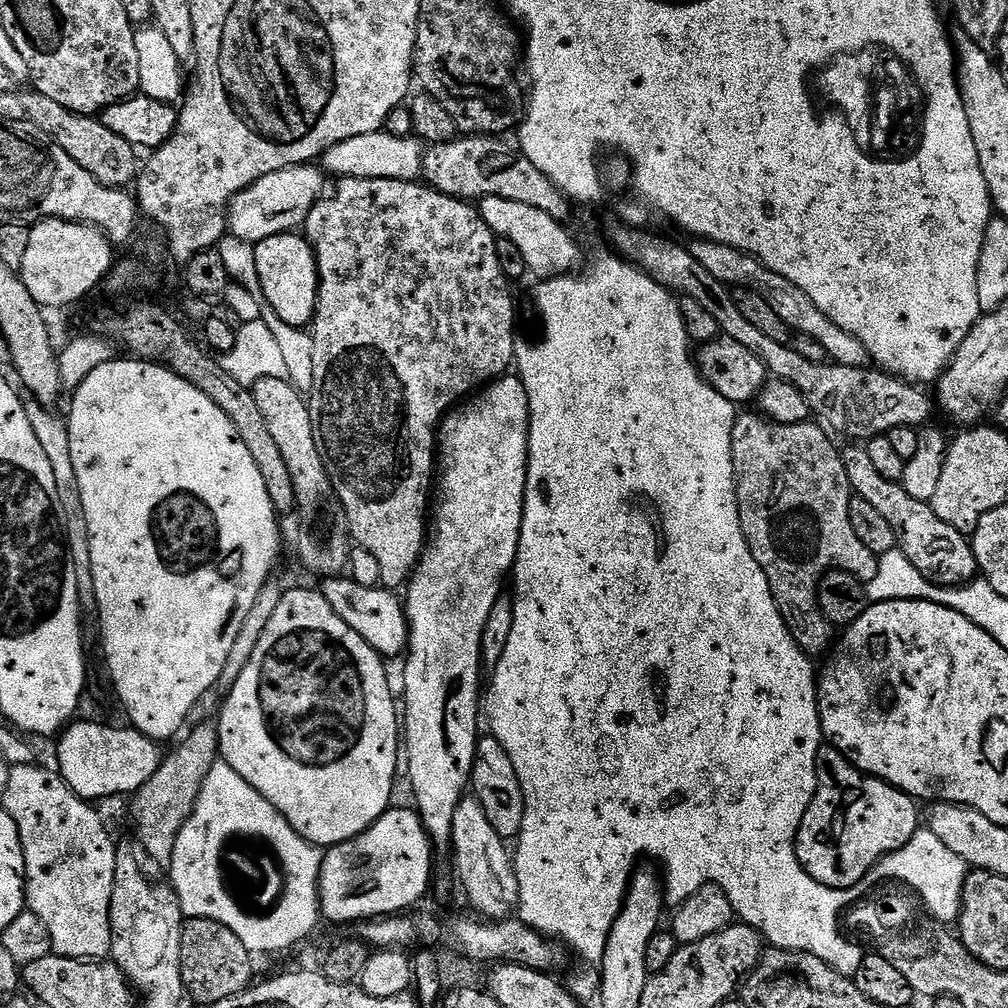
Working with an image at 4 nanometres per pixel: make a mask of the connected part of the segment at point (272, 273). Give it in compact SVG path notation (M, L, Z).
M295 231L280 232L276 236L266 238L261 244L255 245L256 261L258 262L258 278L263 299L286 322L295 328L307 329L316 314L316 297L320 295L320 272L316 268L316 256L312 252L312 245L303 235Z

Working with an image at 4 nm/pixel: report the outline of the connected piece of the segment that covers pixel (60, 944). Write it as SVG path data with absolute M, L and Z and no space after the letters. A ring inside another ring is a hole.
M20 762L11 769L8 777L8 785L2 793L2 807L8 811L10 818L14 818L14 826L18 826L18 834L24 851L24 899L27 911L33 912L42 922L46 924L46 930L50 930L50 942L53 953L57 956L69 956L75 960L99 960L103 961L112 951L112 927L110 926L110 898L114 890L114 874L116 873L116 849L117 841L113 833L106 830L102 824L97 809L89 801L84 800L60 777L59 771L51 767L39 768L35 762Z

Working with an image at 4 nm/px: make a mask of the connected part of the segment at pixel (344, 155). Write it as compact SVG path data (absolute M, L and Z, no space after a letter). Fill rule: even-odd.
M381 130L370 134L358 134L354 138L346 138L334 146L330 146L324 151L322 168L329 177L336 176L335 178L416 182L422 176L422 161L425 151L425 145L419 139L407 136L394 137L385 130Z

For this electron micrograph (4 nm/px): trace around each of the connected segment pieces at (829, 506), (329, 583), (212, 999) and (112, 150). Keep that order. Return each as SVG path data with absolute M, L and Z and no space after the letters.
M763 414L755 415L737 415L732 431L732 461L742 534L750 546L750 554L754 554L754 562L762 566L770 582L774 602L794 642L798 642L809 656L823 657L833 647L834 625L822 614L816 597L820 580L824 573L839 570L854 574L859 580L870 581L878 574L878 558L862 546L862 538L858 538L854 526L850 526L850 502L854 493L850 478L846 478L841 449L832 445L833 437L816 422L779 424Z
M328 578L323 581L322 591L324 597L330 602L334 614L350 626L361 636L364 641L380 653L381 657L396 656L405 651L408 643L408 621L406 608L403 603L395 600L393 593L383 586L367 588L356 580L344 580L345 578Z
M185 919L180 965L184 990L191 999L193 996L200 1004L214 1006L226 998L234 998L247 992L254 984L252 960L253 953L246 946L242 946L238 934L234 934L234 930L226 930L222 922Z
M35 90L23 93L22 106L26 106L24 120L32 123L29 125L35 131L49 136L54 143L62 146L62 150L66 150L66 154L70 154L70 158L74 158L74 162L78 162L82 170L90 170L90 174L94 174L94 178L98 178L102 186L127 189L137 179L138 150L130 142L126 142L126 138L106 130L106 126L102 126L96 116L83 116L74 110L66 110L66 106L58 106L54 98L46 98L46 94Z

